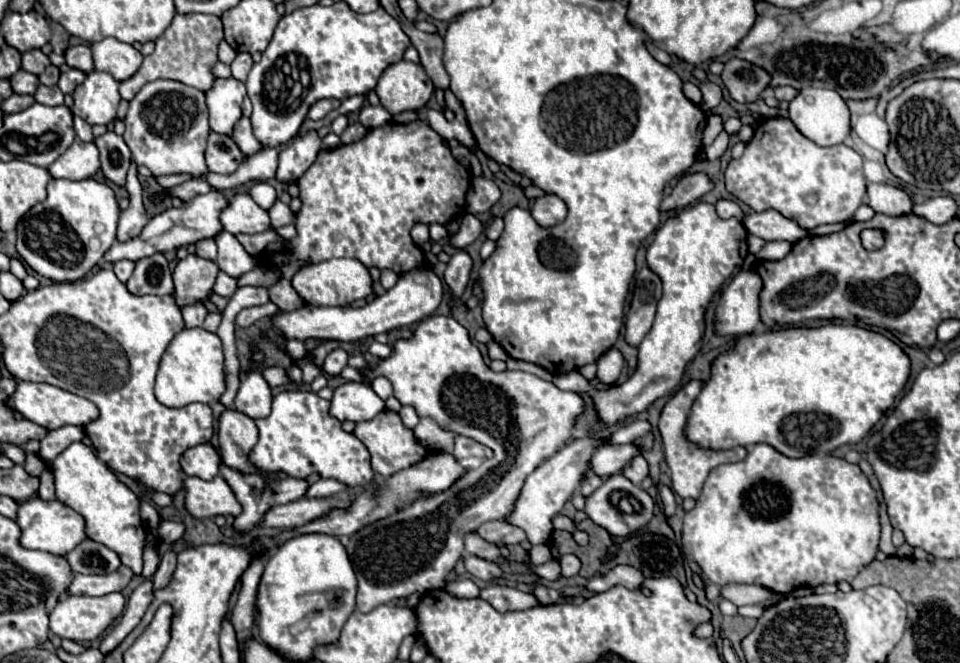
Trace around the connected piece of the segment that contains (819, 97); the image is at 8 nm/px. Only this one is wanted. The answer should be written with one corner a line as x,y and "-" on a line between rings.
778,87
776,97
780,101
790,101
790,119
794,121
794,125
798,125
798,131
806,135
810,141
814,141
816,145
822,145
822,147
838,145
838,143
844,143
846,137
850,135
850,111
846,101
836,91
818,89
818,87
810,87
802,91
794,87

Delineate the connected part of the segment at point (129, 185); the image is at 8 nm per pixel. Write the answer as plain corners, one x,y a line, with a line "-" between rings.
131,159
128,170
128,179
126,179
126,189
130,195
130,205
128,209
120,211
118,219
118,241
128,241
130,237
138,237
142,227
148,221
144,203
142,203
142,185
138,180
137,165

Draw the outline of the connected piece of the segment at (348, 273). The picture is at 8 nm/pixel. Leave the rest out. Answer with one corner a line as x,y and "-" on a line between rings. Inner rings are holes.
330,259
316,265
306,265
294,275
292,285
308,305
348,305
372,293
372,279
368,269
354,259

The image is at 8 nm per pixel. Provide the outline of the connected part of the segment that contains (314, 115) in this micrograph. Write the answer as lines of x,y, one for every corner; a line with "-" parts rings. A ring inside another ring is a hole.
322,99
322,101
318,101
318,103
314,103
314,105
310,107
308,117
310,117
312,121
320,121
320,119
324,119
330,111
334,111
334,109
338,109
338,107
340,107
340,101

